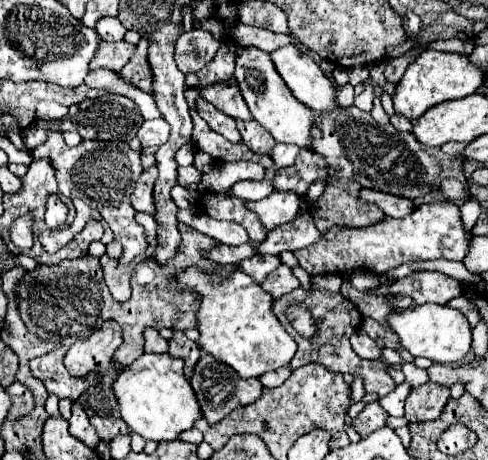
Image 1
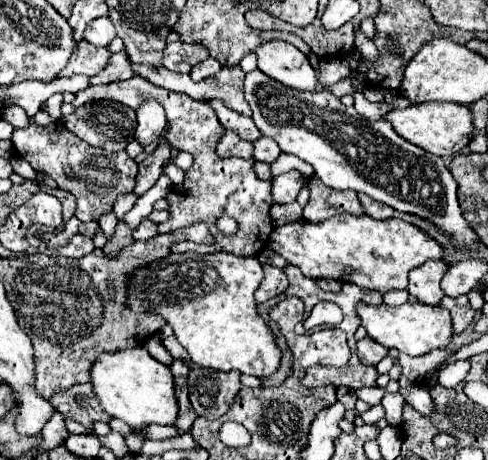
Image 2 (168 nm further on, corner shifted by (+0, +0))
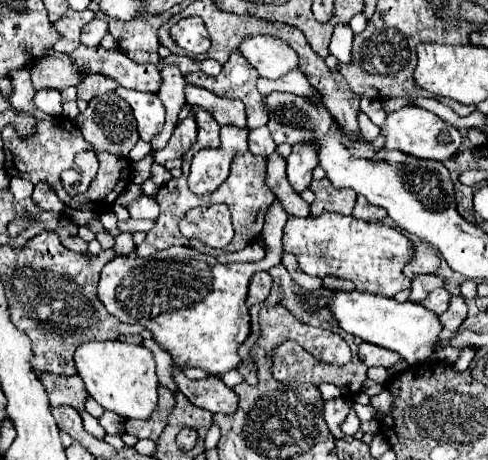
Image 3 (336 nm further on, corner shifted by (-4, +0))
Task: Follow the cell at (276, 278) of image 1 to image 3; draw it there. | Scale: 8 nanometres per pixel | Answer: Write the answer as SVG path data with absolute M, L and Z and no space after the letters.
M259 271L253 275L251 285L249 285L249 295L247 295L247 303L255 305L255 303L263 303L273 287L273 279L269 279L267 271Z

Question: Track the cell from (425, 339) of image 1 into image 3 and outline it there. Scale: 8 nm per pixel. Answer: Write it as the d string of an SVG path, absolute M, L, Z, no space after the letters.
M337 291L331 299L321 299L319 305L329 305L335 313L341 329L361 337L367 343L391 349L399 353L409 365L419 365L431 357L435 343L439 343L441 321L439 315L431 309L425 309L419 303L397 303L395 299L363 293L363 291Z

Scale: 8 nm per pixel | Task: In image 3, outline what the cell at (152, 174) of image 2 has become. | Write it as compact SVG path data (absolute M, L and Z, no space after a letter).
M189 115L187 119L183 119L177 125L177 129L173 131L173 137L169 139L167 147L155 153L155 163L165 165L169 159L183 157L187 153L187 149L193 145L195 135L197 135L197 125L195 125L195 119Z

